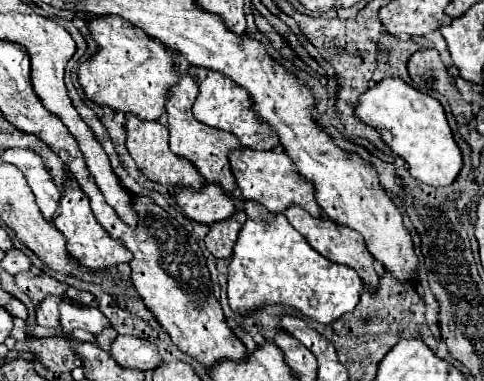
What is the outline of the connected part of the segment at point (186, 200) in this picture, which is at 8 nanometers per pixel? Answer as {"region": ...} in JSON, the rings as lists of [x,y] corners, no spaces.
{"region":[[[207,183],[201,191],[181,189],[177,191],[175,201],[187,219],[203,225],[223,221],[237,211],[231,195],[223,189],[217,189],[215,183]]]}

